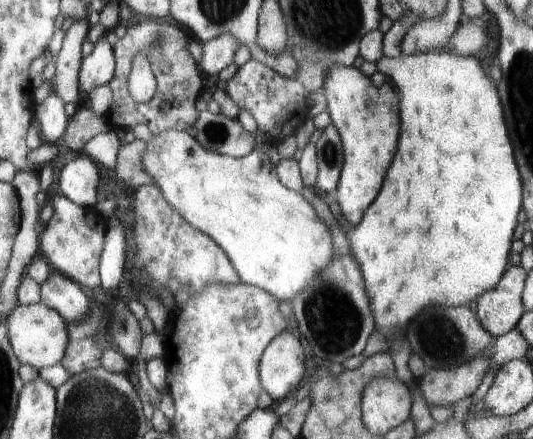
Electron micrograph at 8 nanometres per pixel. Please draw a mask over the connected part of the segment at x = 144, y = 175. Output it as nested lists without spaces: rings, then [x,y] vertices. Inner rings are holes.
[[[135,139],[131,143],[122,145],[117,152],[117,161],[113,168],[118,177],[135,189],[142,185],[154,184],[153,178],[145,171],[142,164],[145,146],[146,142],[142,139]]]

